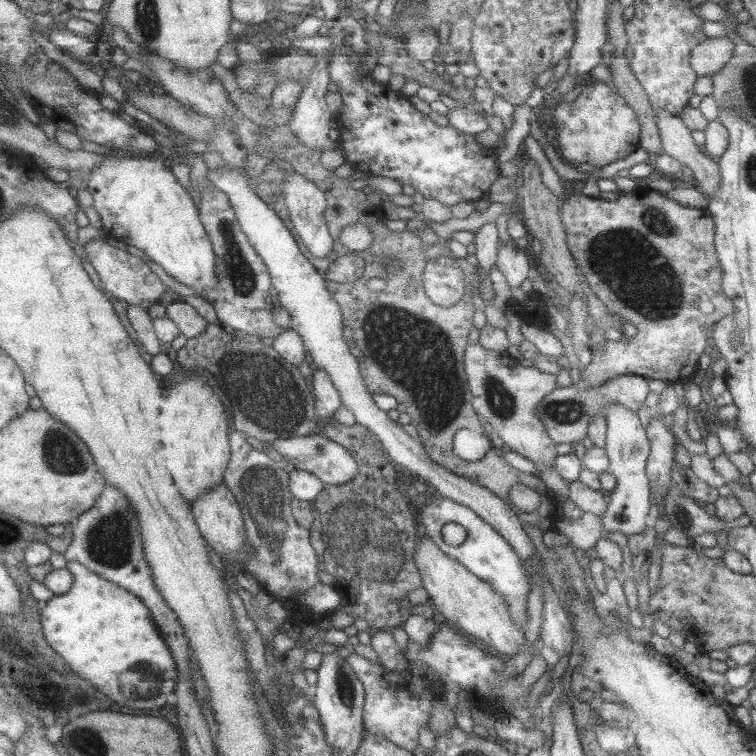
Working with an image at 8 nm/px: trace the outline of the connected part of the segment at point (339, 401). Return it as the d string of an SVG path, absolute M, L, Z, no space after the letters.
M321 367L314 368L312 383L317 394L319 415L324 421L333 421L333 416L336 416L336 410L340 410L345 405L342 392L338 390L338 386L330 378L328 370L324 370Z

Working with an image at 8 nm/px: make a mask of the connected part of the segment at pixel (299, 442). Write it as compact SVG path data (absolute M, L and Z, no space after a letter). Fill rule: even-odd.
M322 432L310 434L310 436L300 436L296 438L278 438L266 444L267 449L277 450L284 456L284 460L289 459L298 469L306 469L318 475L327 484L348 484L360 474L360 463L356 455L343 444L332 440Z

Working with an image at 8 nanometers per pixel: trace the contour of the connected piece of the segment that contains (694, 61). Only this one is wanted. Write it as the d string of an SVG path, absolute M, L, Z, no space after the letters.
M708 37L691 51L690 65L698 77L715 76L732 59L734 44L726 37Z

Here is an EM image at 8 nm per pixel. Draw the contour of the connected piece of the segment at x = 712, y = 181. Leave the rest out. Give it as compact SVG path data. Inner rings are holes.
M666 110L654 112L660 138L662 138L663 154L694 171L696 181L702 185L700 191L706 196L709 197L716 189L720 189L718 164L712 160L711 156L700 152L700 147L692 137L692 131L686 127L679 115Z

